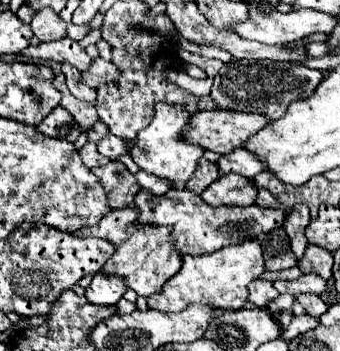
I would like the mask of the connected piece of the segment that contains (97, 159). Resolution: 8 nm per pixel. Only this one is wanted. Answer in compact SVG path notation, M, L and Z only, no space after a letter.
M85 143L81 149L79 149L79 155L81 155L81 161L85 167L103 167L105 163L109 163L109 159L105 159L99 151L97 151L97 145L95 143Z

